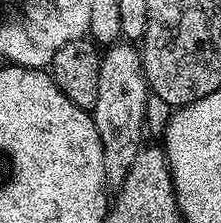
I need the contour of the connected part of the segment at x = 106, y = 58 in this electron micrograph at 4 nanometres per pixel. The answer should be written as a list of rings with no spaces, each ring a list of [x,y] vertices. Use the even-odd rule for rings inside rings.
[[[119,41],[105,48],[102,55],[102,64],[100,65],[100,97],[96,97],[96,105],[92,112],[94,116],[94,124],[96,125],[96,133],[100,133],[100,145],[104,149],[104,173],[106,174],[107,184],[111,188],[117,189],[121,187],[124,177],[128,177],[128,169],[132,169],[132,161],[136,161],[136,153],[142,150],[144,140],[142,140],[142,130],[146,127],[146,95],[148,99],[148,88],[146,86],[146,74],[142,68],[142,56],[137,46],[131,45],[126,41]]]

